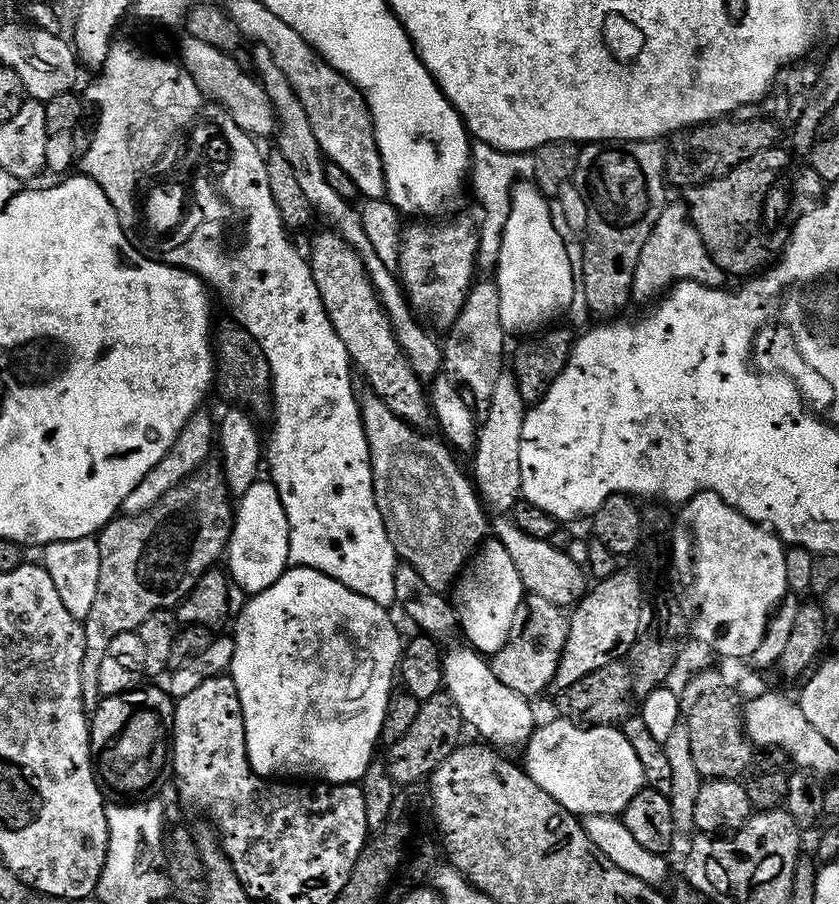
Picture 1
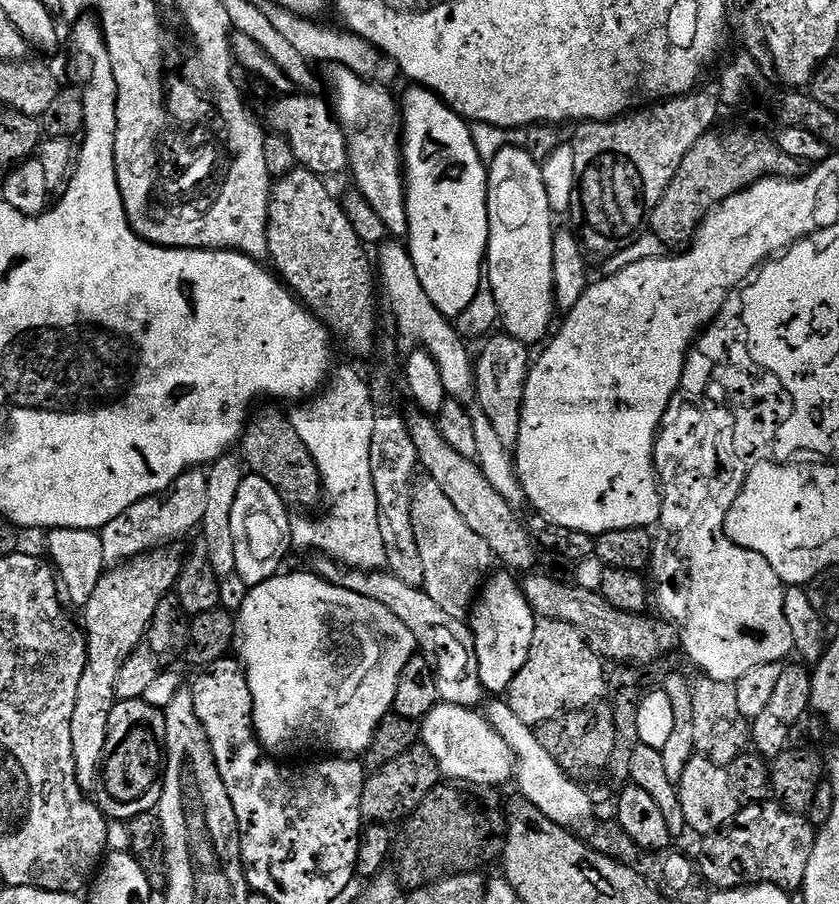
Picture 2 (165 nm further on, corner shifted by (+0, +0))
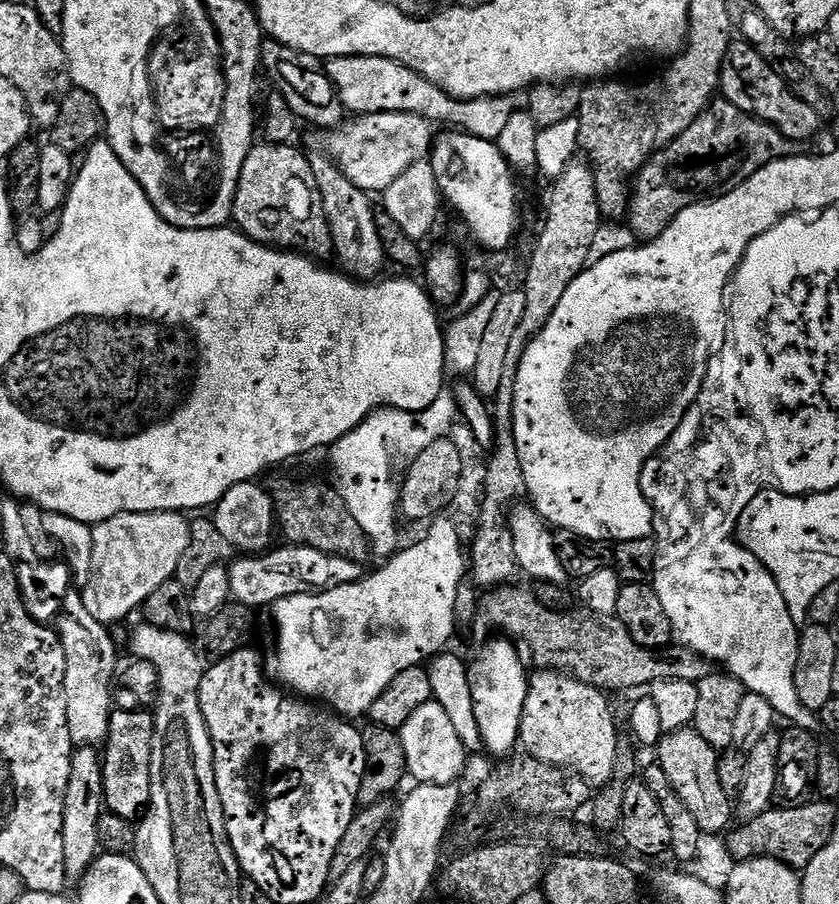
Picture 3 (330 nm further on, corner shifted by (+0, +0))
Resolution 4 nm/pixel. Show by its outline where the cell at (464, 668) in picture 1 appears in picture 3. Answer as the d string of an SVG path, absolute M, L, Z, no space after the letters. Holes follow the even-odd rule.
M283 547L265 551L263 554L248 554L231 561L228 577L232 591L231 599L235 603L263 610L264 607L267 609L269 606L275 606L284 596L297 596L307 592L329 592L338 590L338 586L350 586L362 579L361 565L354 563L350 558L331 556L313 548Z

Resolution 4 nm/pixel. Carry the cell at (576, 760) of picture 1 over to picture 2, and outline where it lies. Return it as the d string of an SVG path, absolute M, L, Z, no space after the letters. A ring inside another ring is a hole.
M437 703L420 724L420 734L423 747L427 748L441 773L449 781L463 782L476 788L491 788L490 786L511 781L514 764L504 739L492 729L487 719L478 713L479 711L471 708Z

